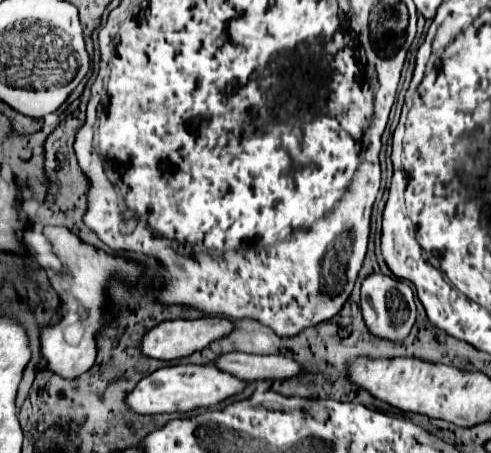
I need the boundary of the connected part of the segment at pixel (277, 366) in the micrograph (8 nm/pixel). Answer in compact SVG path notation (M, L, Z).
M224 353L214 359L214 365L230 375L236 375L242 381L250 379L288 379L300 373L300 365L292 359L286 357L260 357L260 355L250 355L250 353Z

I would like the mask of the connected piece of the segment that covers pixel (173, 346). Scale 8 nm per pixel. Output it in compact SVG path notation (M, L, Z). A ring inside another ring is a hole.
M200 317L194 321L184 321L184 319L174 319L174 321L162 321L156 327L152 327L142 339L140 339L140 351L146 357L154 357L154 359L162 359L162 361L172 361L178 357L186 357L194 351L204 349L206 345L210 345L212 341L226 337L226 333L232 331L232 323L230 319L224 317Z

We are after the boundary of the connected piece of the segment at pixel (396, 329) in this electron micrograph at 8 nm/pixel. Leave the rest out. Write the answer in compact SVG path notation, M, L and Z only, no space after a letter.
M372 273L362 281L360 309L368 329L378 337L386 337L392 341L404 339L404 335L408 335L408 331L416 321L416 305L414 305L410 285L398 277L384 275L384 273Z

